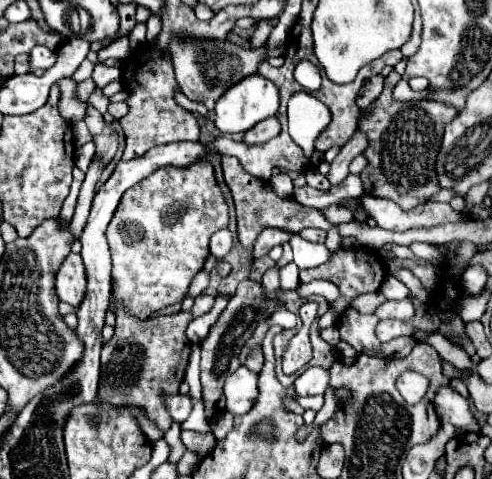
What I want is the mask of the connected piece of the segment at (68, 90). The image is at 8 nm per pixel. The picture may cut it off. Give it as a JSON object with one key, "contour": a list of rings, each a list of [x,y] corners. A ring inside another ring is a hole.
{"contour":[[[71,78],[59,80],[61,86],[61,100],[59,100],[59,112],[67,122],[83,120],[85,116],[85,102],[79,102],[75,98],[75,82]]]}

